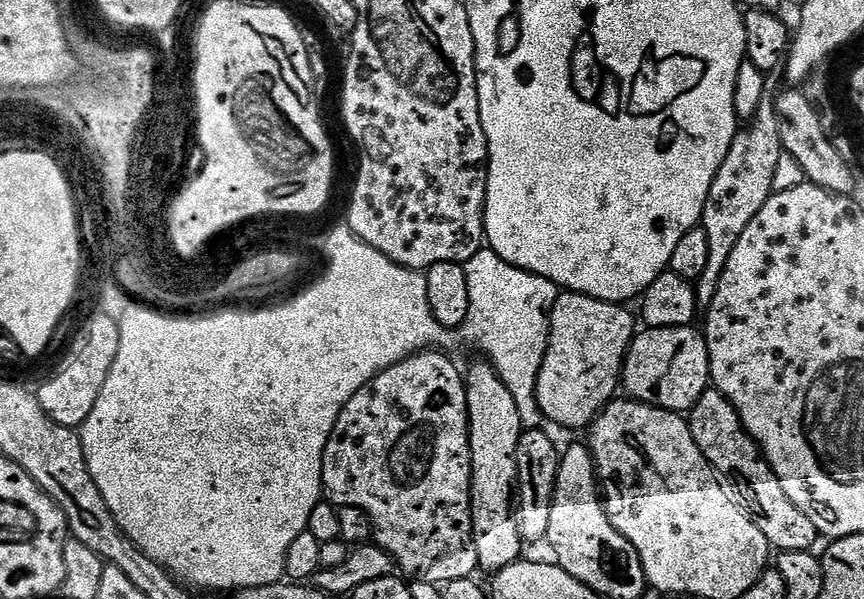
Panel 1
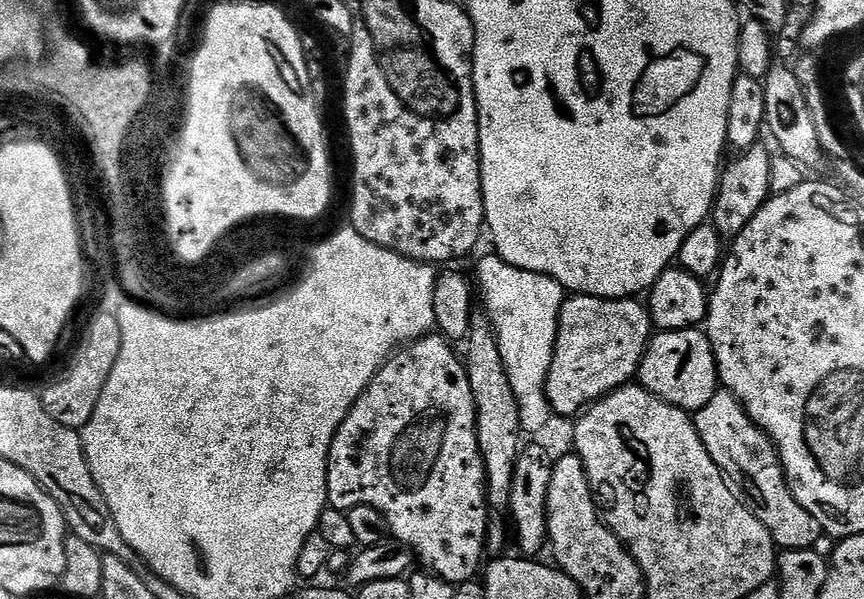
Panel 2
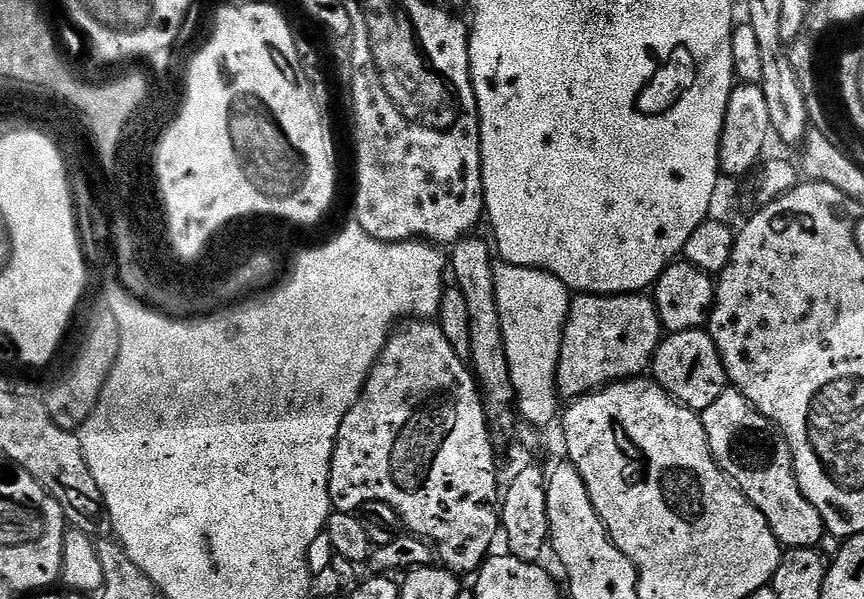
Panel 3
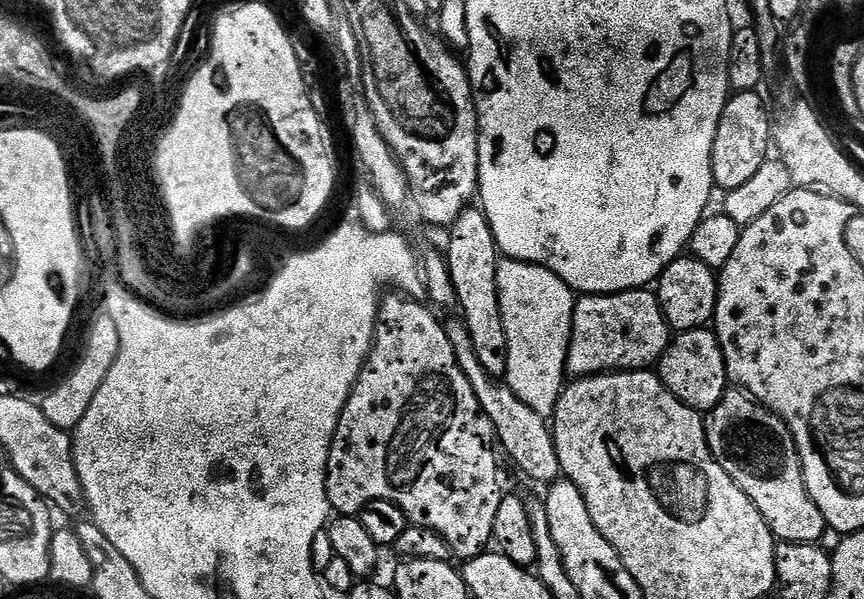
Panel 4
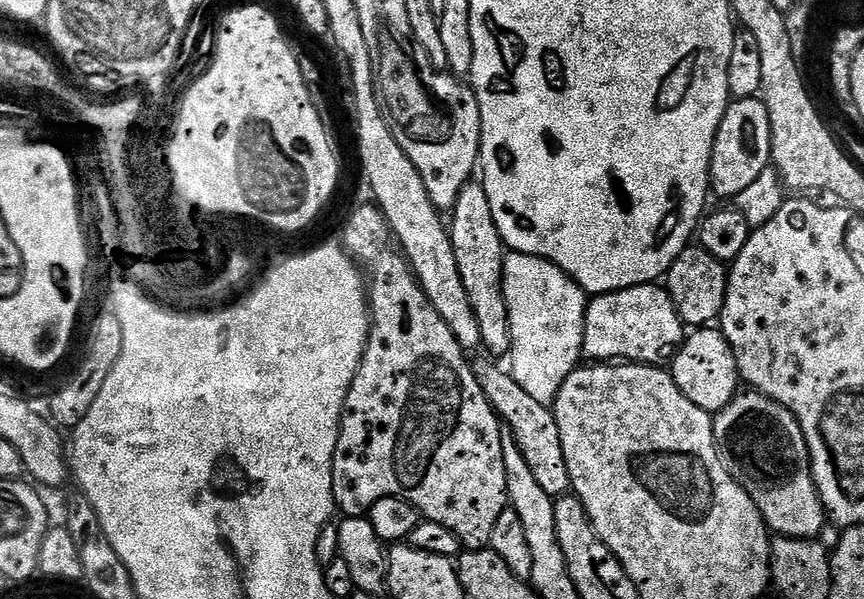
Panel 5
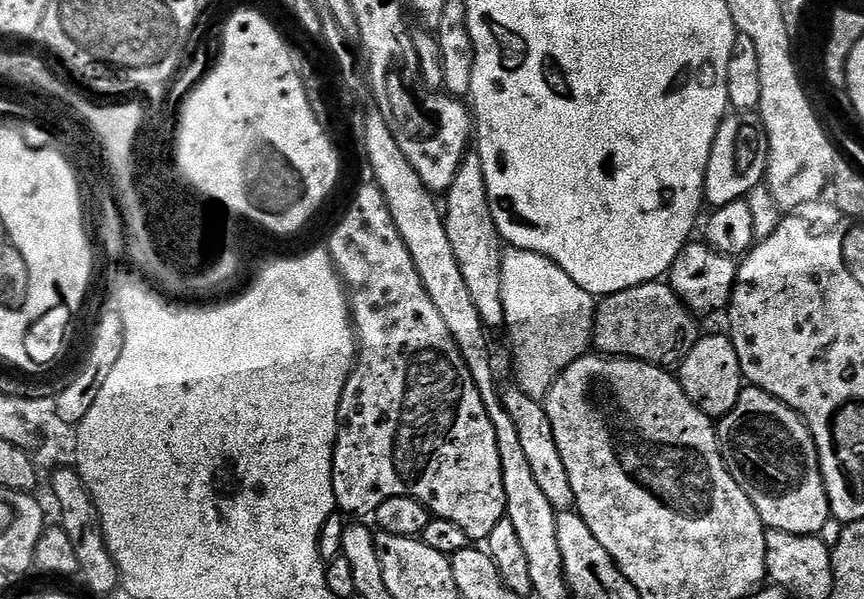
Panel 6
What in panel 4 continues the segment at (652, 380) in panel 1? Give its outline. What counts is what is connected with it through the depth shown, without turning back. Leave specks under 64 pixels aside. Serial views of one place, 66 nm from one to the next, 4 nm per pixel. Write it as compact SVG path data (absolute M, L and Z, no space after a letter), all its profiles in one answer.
M695 328L689 332L679 333L669 343L658 365L660 381L672 391L686 406L695 408L701 414L712 411L718 402L722 402L725 392L730 387L726 362L722 346L715 331L708 328Z

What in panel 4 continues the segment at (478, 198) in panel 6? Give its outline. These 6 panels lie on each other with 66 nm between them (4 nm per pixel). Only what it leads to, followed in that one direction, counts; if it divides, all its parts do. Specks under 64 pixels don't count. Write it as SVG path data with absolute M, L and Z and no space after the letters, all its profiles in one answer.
M469 206L460 217L450 225L452 237L446 247L446 259L450 266L450 278L454 278L456 304L459 315L470 330L470 342L474 342L474 354L482 362L482 370L497 378L508 375L508 343L506 326L502 322L502 306L498 298L498 266L502 253L496 247L486 214L476 206Z

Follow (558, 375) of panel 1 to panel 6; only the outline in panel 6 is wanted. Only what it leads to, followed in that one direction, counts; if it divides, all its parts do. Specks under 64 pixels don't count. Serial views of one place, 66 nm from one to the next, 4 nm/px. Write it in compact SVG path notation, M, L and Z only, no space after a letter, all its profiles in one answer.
M653 282L634 286L613 296L605 296L597 303L592 344L597 353L606 356L643 360L645 364L657 366L676 366L702 335L696 320L671 284Z

